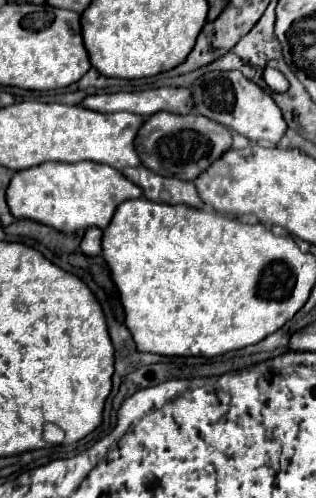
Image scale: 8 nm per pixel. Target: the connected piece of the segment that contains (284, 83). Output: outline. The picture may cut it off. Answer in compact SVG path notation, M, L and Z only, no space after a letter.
M266 68L264 70L264 80L266 84L274 90L274 92L286 92L288 90L288 80L284 78L282 72L274 70L274 68Z

